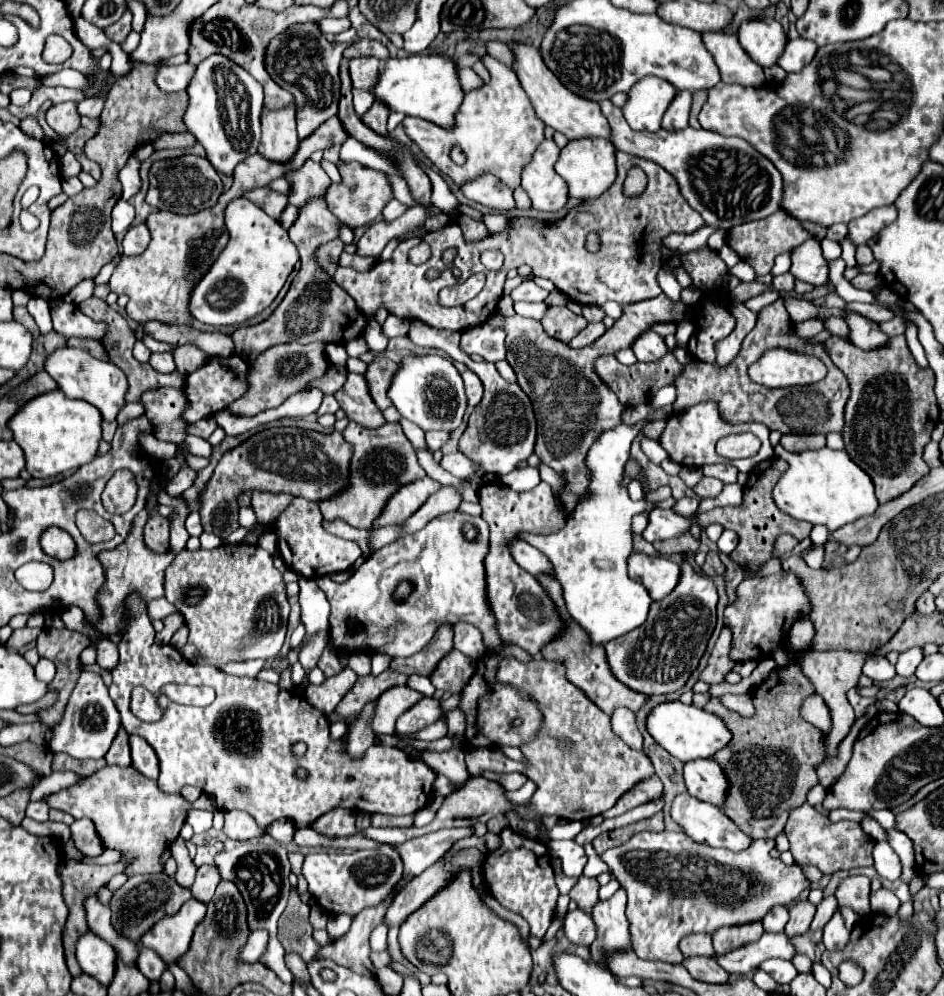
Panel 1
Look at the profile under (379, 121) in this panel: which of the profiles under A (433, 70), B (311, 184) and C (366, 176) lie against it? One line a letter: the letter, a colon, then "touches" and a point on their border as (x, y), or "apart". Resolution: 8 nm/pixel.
A: touches (385, 103)
B: apart
C: apart

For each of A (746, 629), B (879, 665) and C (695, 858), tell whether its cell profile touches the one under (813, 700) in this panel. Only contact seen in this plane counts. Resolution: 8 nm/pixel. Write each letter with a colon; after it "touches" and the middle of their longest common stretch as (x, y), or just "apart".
A: apart
B: apart
C: apart

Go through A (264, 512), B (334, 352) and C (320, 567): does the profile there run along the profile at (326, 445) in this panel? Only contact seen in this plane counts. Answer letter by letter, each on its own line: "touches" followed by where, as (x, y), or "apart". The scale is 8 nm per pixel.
A: touches (272, 493)
B: apart
C: touches (306, 498)

